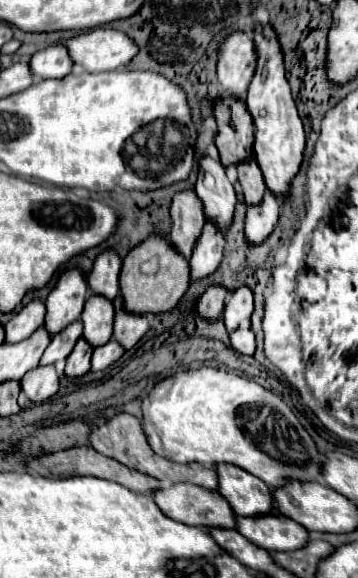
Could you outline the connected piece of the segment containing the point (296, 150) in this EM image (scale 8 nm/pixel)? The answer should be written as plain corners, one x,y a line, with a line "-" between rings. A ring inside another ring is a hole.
255,25
255,45
257,45
257,71
247,91
247,109
253,117
255,125
255,143
253,153
255,161
263,173
267,191
271,191
277,197
287,199
291,181
299,173
305,153
305,133
303,123
297,115
295,101
291,97
289,83
285,79
285,67
283,67
283,55
277,43
277,35
271,29
271,25

